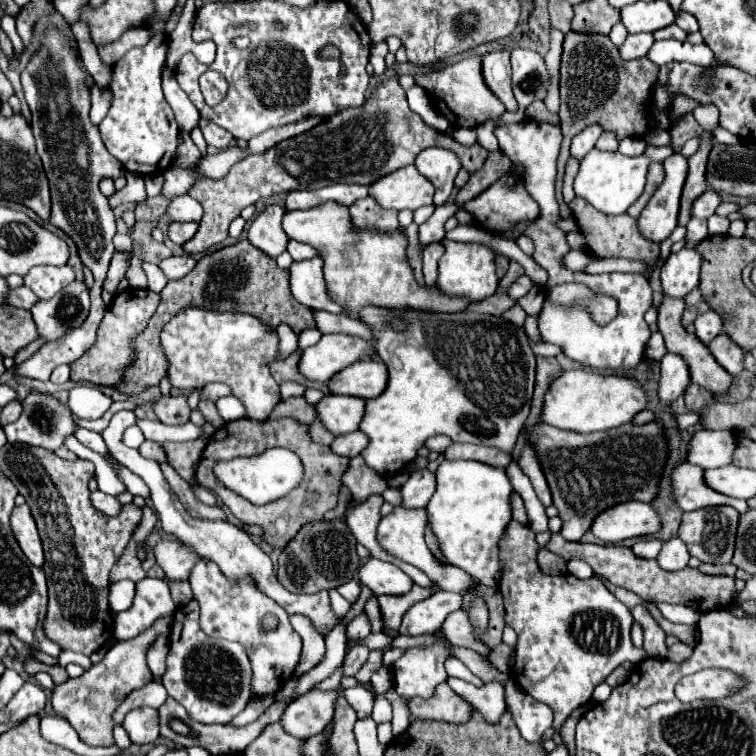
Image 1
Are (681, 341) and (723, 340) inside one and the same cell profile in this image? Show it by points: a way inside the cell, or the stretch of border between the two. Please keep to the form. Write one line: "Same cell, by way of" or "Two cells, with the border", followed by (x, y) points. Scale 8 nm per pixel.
Two cells, with the border (708, 345), (710, 352), (716, 357), (718, 364), (720, 364), (720, 366), (722, 366), (724, 370), (727, 370), (733, 377)

